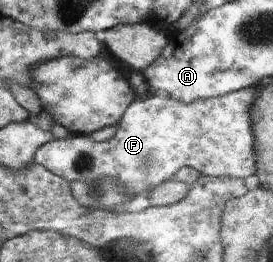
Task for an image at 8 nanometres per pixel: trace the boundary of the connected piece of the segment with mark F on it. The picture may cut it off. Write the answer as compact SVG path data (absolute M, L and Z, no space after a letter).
M257 87L241 89L210 99L199 99L192 103L184 103L182 100L167 96L167 94L151 93L129 106L111 140L99 143L90 135L81 134L61 140L52 136L45 145L37 150L34 162L68 181L91 182L100 181L103 177L114 178L124 189L129 200L137 198L137 196L150 198L152 190L165 181L173 180L173 174L183 166L191 166L203 175L244 180L247 176L256 174L256 142L254 141L256 136L252 121L252 107L257 98Z

